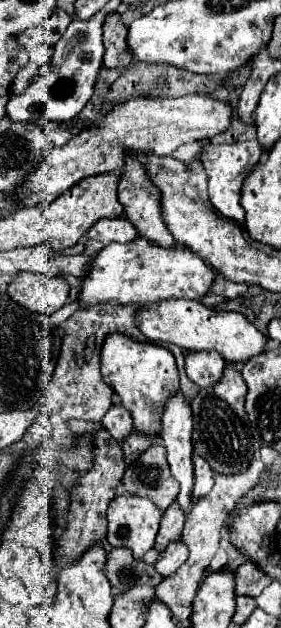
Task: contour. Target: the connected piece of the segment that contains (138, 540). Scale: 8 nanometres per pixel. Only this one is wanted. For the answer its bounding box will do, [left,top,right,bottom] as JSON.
[106,494,162,558]

